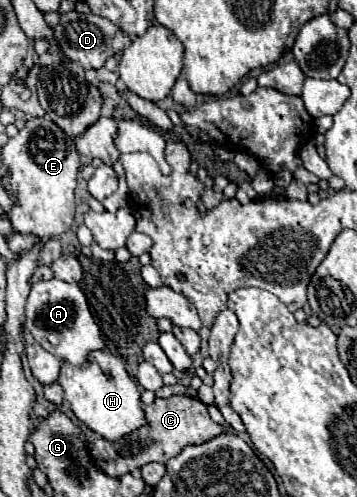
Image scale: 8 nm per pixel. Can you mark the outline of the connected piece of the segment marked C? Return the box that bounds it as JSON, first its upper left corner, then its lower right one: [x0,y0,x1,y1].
[87,396,227,478]

